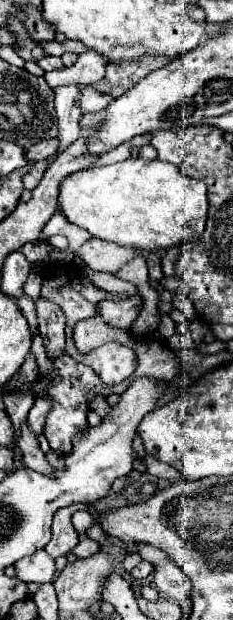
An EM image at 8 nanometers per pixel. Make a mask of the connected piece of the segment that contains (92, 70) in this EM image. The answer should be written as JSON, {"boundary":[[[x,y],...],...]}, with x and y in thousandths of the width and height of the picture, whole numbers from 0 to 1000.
{"boundary":[[[365,81],[339,87],[330,100],[305,110],[270,110],[253,116],[193,116],[193,132],[219,142],[253,142],[279,135],[330,135],[330,139],[382,139],[391,132],[416,132],[451,123],[451,103],[459,94],[442,87],[416,87],[408,81]]]}

